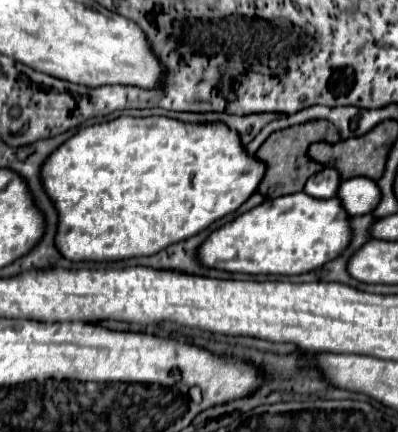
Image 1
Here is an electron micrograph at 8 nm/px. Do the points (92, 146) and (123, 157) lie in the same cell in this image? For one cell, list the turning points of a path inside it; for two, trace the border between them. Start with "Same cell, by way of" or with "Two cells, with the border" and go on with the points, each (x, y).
Same cell, by way of (107, 157)

